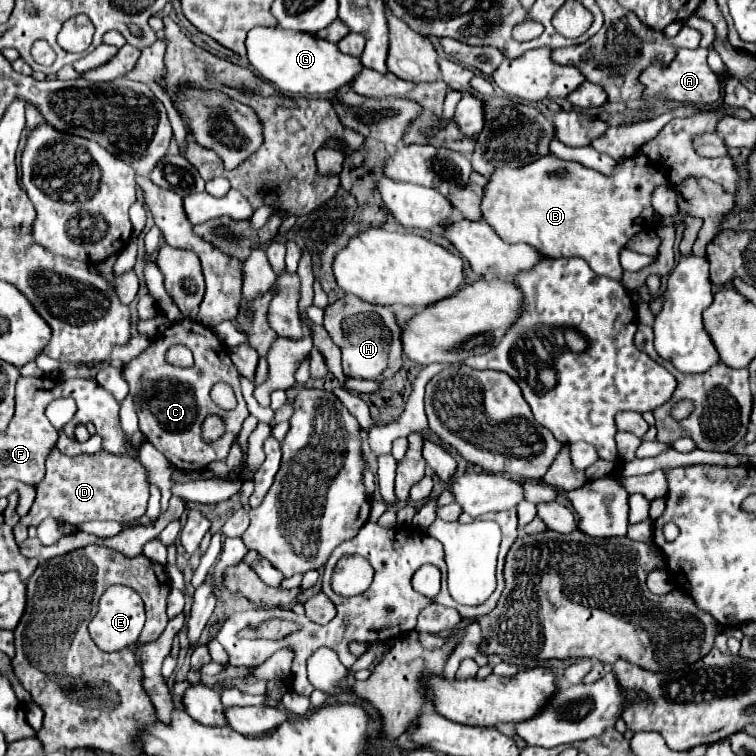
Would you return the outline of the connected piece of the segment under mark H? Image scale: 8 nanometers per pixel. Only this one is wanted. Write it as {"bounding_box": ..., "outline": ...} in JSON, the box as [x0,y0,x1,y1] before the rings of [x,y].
{"bounding_box":[323,294,403,382],"outline":[[[345,294],[343,298],[339,298],[337,302],[325,308],[323,328],[329,332],[333,342],[341,348],[345,376],[383,382],[391,378],[403,364],[401,340],[399,340],[401,328],[387,306],[375,306],[363,302],[353,294]]]}

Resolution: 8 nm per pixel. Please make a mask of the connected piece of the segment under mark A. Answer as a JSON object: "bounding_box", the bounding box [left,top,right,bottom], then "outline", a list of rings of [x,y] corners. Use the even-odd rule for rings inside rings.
{"bounding_box":[639,48,721,106],"outline":[[[705,48],[679,50],[677,58],[669,66],[663,66],[663,68],[661,66],[651,66],[641,74],[639,80],[645,84],[647,100],[671,98],[671,100],[677,100],[677,102],[683,102],[683,104],[709,106],[709,104],[717,104],[719,98],[721,98],[719,80],[707,64],[707,50]]]}

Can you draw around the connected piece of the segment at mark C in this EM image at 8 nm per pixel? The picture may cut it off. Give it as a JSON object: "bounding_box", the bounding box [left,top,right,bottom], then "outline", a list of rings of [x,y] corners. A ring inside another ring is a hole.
{"bounding_box":[123,318,249,470],"outline":[[[185,318],[171,324],[147,346],[145,352],[141,352],[123,368],[123,378],[129,384],[129,394],[135,398],[137,404],[139,430],[177,470],[203,470],[205,466],[209,466],[209,462],[225,460],[233,438],[241,430],[245,416],[249,416],[239,388],[239,372],[225,352],[225,344],[213,334],[211,328],[195,320],[189,322]],[[173,344],[183,344],[193,352],[193,368],[173,368],[165,362],[165,352]],[[215,382],[227,382],[233,386],[237,396],[235,410],[221,410],[217,404],[211,402],[209,390]],[[211,414],[217,414],[223,420],[225,434],[215,442],[205,442],[201,438],[201,426],[203,420]]]}

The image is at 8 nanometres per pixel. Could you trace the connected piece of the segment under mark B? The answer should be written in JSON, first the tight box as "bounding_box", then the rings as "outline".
{"bounding_box":[481,116,739,280],"outline":[[[695,116],[689,120],[673,120],[669,122],[653,140],[649,140],[645,144],[645,150],[649,150],[649,146],[653,146],[655,156],[649,156],[645,152],[637,152],[633,158],[623,160],[619,164],[619,170],[615,174],[613,180],[609,180],[607,176],[585,168],[577,162],[565,162],[557,156],[543,156],[541,160],[521,166],[521,168],[501,168],[495,170],[485,184],[485,198],[481,198],[481,212],[483,212],[483,220],[499,234],[501,240],[505,242],[523,242],[533,246],[537,252],[541,252],[541,256],[549,256],[549,258],[569,258],[569,256],[579,256],[583,258],[593,272],[597,274],[605,274],[613,280],[619,280],[623,274],[623,268],[619,266],[619,248],[625,248],[625,242],[629,242],[629,238],[639,232],[641,224],[645,222],[645,210],[651,210],[651,200],[649,194],[655,186],[663,184],[663,186],[671,186],[671,180],[675,180],[675,184],[679,184],[679,180],[683,180],[685,176],[707,176],[709,180],[715,180],[717,184],[721,184],[727,192],[735,192],[735,184],[739,180],[733,160],[731,158],[701,158],[695,154],[693,146],[691,146],[691,138],[695,134],[701,132],[713,132],[715,124],[721,120],[723,116]]]}

